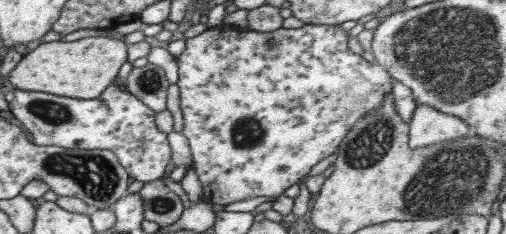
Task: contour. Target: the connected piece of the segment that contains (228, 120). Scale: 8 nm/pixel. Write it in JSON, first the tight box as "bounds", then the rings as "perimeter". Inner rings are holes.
{"bounds":[177,24,391,205],"perimeter":[[[305,24],[299,28],[279,28],[271,32],[247,31],[233,27],[206,28],[203,32],[191,38],[185,38],[185,50],[178,57],[177,61],[177,87],[179,89],[179,100],[181,114],[183,114],[183,129],[180,132],[188,141],[191,166],[197,175],[201,185],[201,199],[203,202],[227,205],[234,201],[241,201],[255,197],[277,198],[283,194],[291,185],[306,177],[315,163],[322,158],[336,153],[336,149],[342,142],[341,139],[353,127],[353,123],[369,114],[375,107],[381,105],[383,95],[391,91],[389,75],[383,71],[375,62],[369,63],[360,55],[351,53],[347,49],[347,31],[341,30],[334,25],[311,25]]]}

